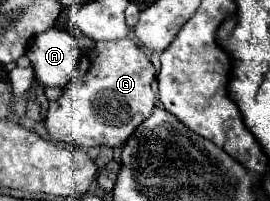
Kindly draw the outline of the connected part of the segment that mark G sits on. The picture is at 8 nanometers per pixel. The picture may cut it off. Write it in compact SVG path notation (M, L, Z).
M133 39L97 43L63 87L63 95L49 103L45 127L51 139L75 147L123 147L143 119L155 109L153 81L155 67Z

